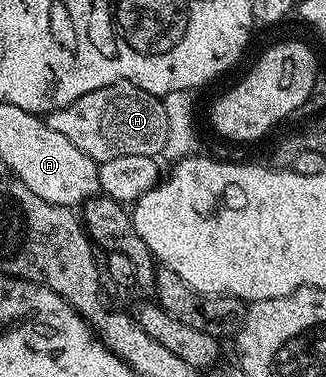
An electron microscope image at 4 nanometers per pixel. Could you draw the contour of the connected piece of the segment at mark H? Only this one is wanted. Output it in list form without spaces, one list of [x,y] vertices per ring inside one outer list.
[[[118,81],[81,95],[64,109],[57,109],[46,118],[53,131],[61,131],[85,155],[97,162],[117,159],[121,155],[145,155],[158,158],[165,147],[165,107],[162,100],[128,81]]]

